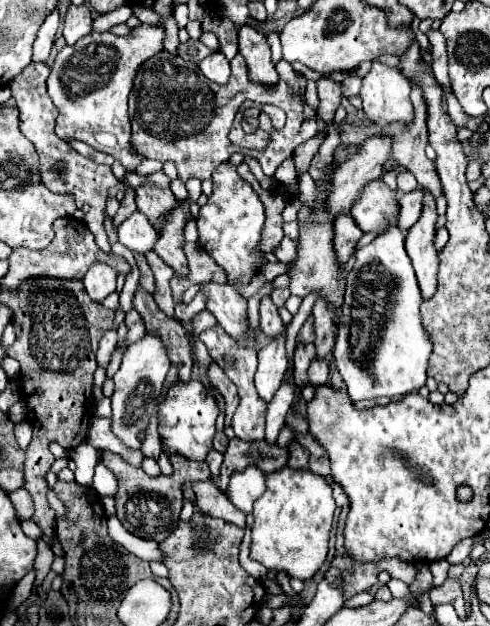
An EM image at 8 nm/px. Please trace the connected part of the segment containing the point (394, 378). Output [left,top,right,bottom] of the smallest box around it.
[332,227,432,401]

